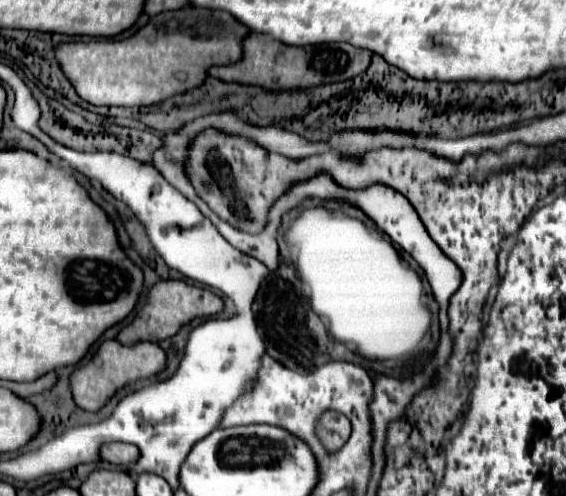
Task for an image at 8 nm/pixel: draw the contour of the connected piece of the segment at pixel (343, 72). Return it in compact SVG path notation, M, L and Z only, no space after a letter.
M249 33L243 39L243 59L225 65L225 67L211 67L209 75L223 79L223 81L237 81L237 83L253 83L265 89L299 89L299 87L313 87L325 85L335 81L347 81L369 67L371 51L357 49L349 43L333 43L333 45L305 45L305 47L289 47L265 33Z

